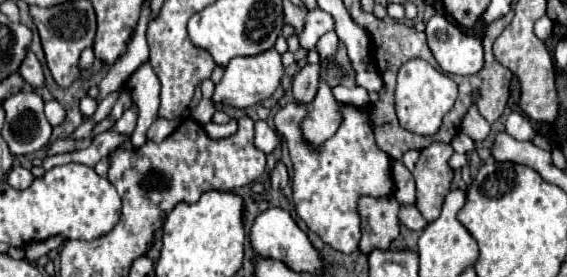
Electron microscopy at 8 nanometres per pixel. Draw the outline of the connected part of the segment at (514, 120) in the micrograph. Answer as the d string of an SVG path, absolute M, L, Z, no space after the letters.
M512 112L506 120L506 132L516 140L532 140L536 136L530 120L518 112Z

